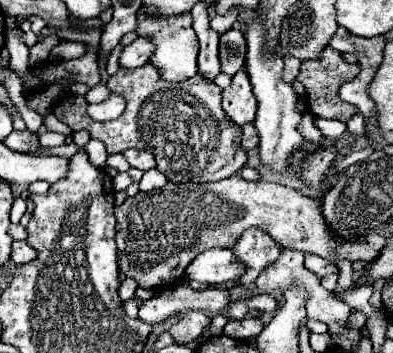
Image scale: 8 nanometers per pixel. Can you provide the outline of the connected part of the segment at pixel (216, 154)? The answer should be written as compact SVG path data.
M144 64L136 70L120 68L118 74L108 80L108 86L112 92L122 94L128 102L128 106L120 118L116 118L112 122L96 122L96 120L88 118L86 100L82 96L74 96L74 98L66 98L66 100L58 102L52 110L54 116L58 120L62 120L64 124L68 124L74 132L90 130L92 138L106 144L108 154L124 152L126 148L140 148L140 150L152 152L156 158L158 170L170 182L216 182L216 180L230 178L246 164L248 156L240 144L242 130L224 114L224 110L220 106L222 90L214 82L204 80L204 76L196 74L184 82L166 82L166 80L160 80L160 74L156 72L156 68L152 68L150 64Z

